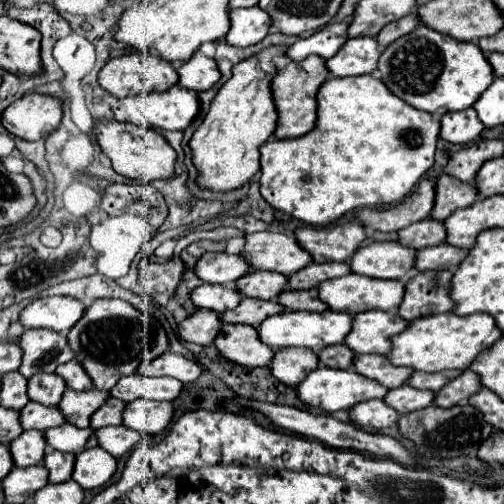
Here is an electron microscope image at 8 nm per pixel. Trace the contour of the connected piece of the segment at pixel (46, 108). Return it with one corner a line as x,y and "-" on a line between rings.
26,94
4,110
4,128
24,140
52,134
62,120
62,100
48,94

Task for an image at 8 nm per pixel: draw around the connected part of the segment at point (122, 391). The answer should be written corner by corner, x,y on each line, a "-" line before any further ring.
134,372
132,376
120,378
118,384
110,390
110,394
124,402
132,402
136,398
174,400
180,394
182,386
184,384
176,378
148,378
140,372

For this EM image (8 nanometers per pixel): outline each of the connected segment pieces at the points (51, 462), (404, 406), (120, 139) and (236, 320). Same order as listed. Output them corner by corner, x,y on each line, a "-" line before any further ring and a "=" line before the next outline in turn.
50,450
44,456
44,466
48,468
48,482
50,484
68,482
72,476
72,470
74,470
74,454
=
400,386
394,390
388,390
388,394
384,396
384,402
394,408
398,414
404,412
414,412
414,410
422,410
426,406
430,406
434,402
434,392
430,390
416,390
412,386
=
100,120
94,126
94,134
96,134
96,140
98,140
102,152
112,160
112,168
120,176
140,180
140,182
168,180
174,176
176,152
156,130
142,128
136,124
116,122
116,120
=
242,298
234,310
220,314
224,324
250,324
258,326
272,314
280,314
284,308
276,300
258,300
258,298

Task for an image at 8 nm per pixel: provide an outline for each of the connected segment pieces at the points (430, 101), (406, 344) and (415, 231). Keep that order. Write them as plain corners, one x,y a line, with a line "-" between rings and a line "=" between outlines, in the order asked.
424,24
386,46
378,70
392,94
434,116
470,108
494,80
492,66
478,44
454,40
=
454,312
432,314
408,324
400,336
392,338
392,348
388,360
394,366
406,366
422,372
442,372
442,370
466,370
472,360
490,344
494,344
502,332
488,314
456,316
=
426,218
426,220
420,220
408,228
402,228
398,232
398,242
408,246
408,248
414,248
414,250
422,250
422,248
428,248
428,246
438,246
442,244
446,238
446,230
444,230
444,224
442,222
436,222
432,218

